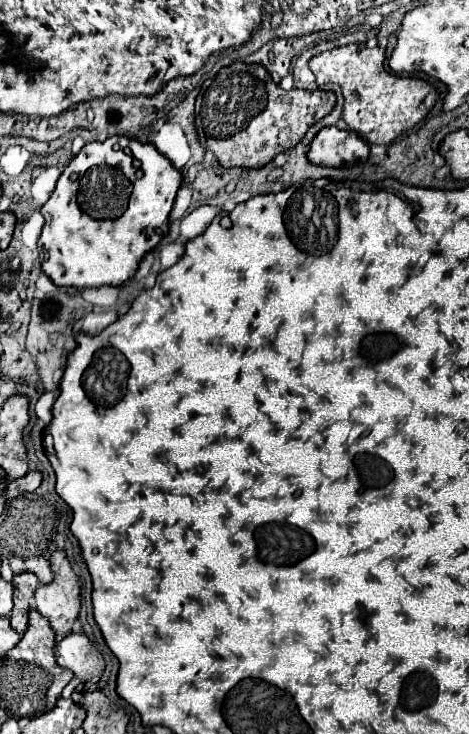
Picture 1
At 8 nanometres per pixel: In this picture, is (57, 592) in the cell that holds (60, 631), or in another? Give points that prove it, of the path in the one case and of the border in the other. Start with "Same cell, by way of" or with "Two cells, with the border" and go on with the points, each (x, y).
Same cell, by way of (55, 622)

